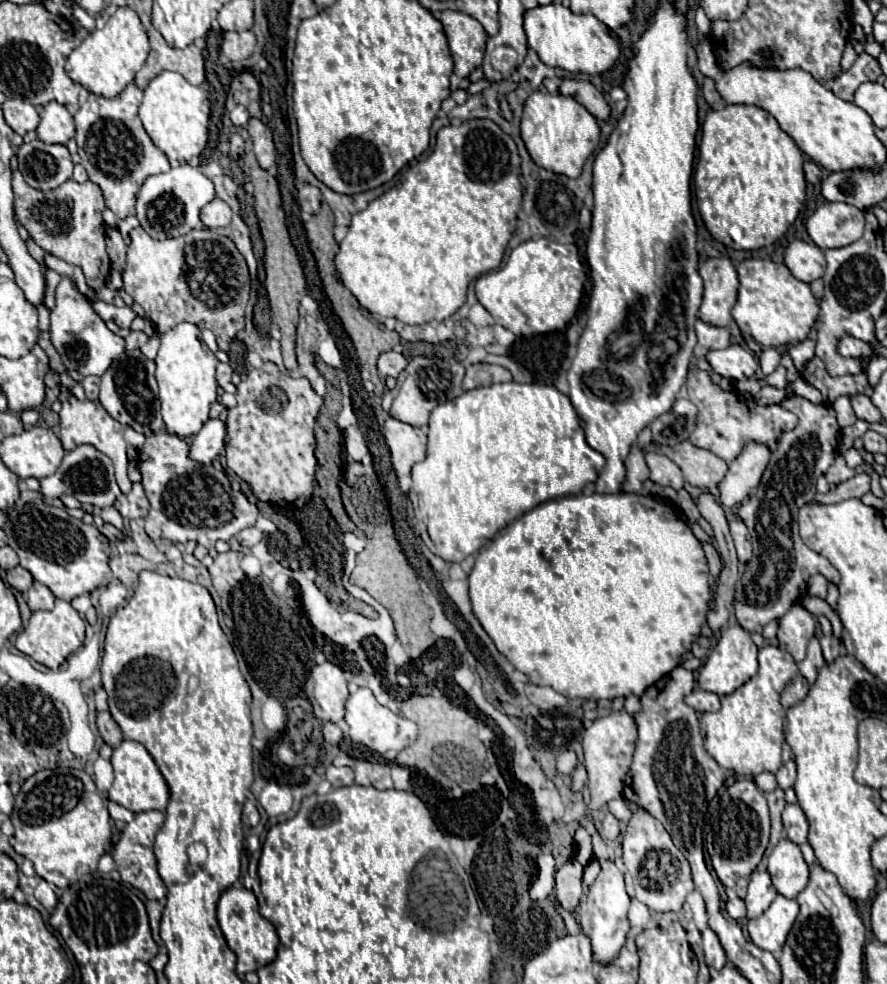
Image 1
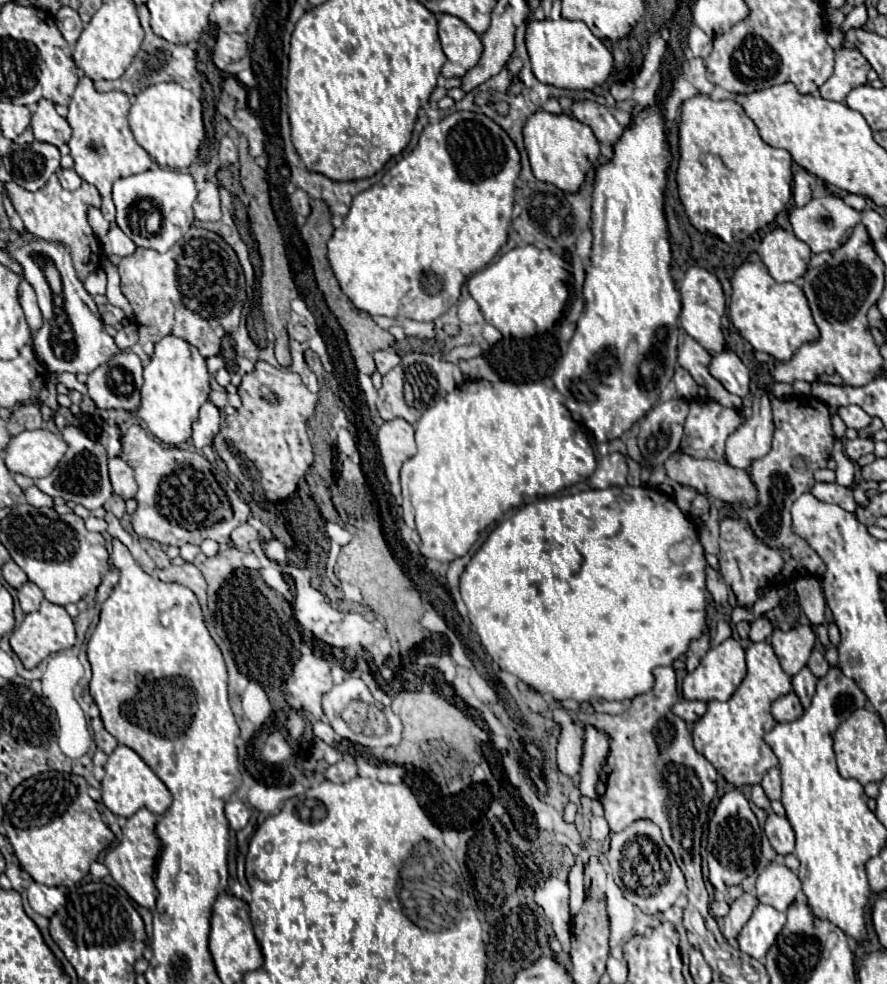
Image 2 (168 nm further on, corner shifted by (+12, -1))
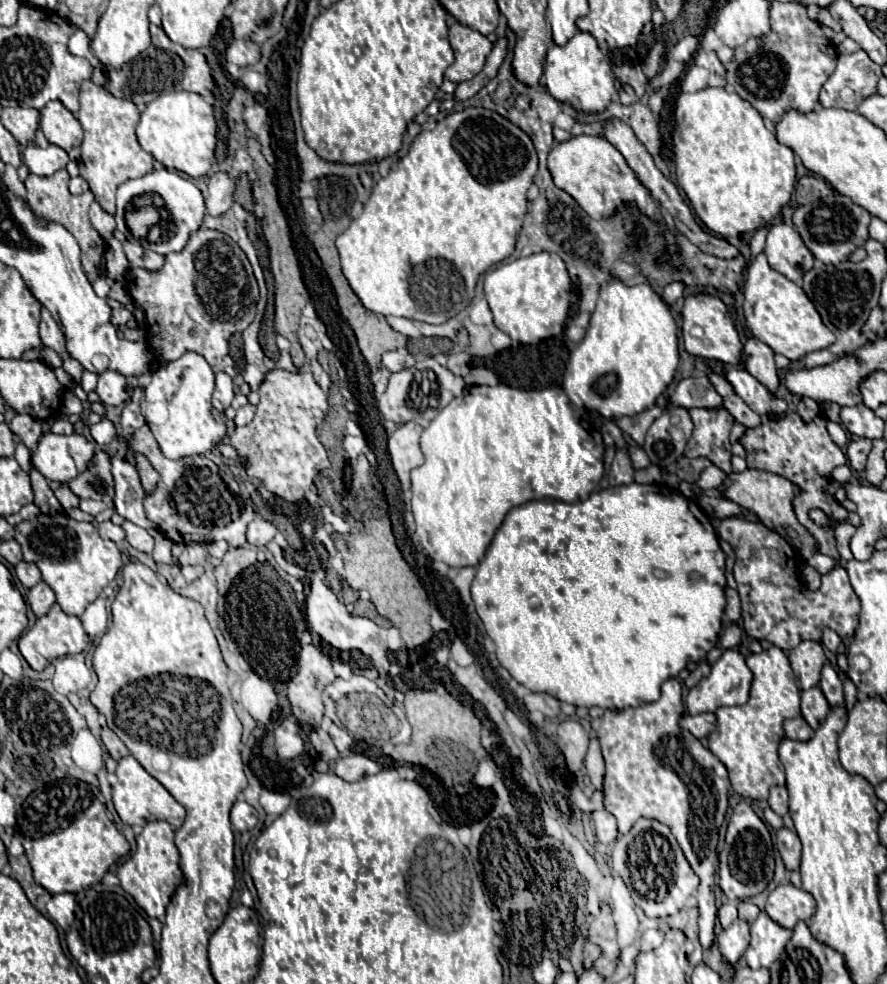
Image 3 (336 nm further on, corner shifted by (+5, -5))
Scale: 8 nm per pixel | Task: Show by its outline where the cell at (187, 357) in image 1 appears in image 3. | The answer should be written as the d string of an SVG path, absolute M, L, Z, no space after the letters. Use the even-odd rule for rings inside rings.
M184 353L166 369L158 369L152 375L150 385L144 387L142 415L168 459L204 455L226 437L224 417L216 411L212 413L212 391L212 367L198 353Z

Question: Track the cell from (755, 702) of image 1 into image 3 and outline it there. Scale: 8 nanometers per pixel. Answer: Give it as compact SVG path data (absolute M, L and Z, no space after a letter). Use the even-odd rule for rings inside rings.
M778 647L748 655L746 665L753 673L750 699L744 707L720 707L716 711L718 729L708 735L708 749L726 765L732 789L738 795L766 801L770 787L786 785L784 767L778 759L778 745L784 739L784 719L800 715L800 689L786 653Z

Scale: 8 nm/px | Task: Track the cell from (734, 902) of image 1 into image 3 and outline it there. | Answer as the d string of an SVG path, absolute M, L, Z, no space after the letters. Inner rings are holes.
M724 903L720 909L718 909L718 919L720 919L720 925L726 929L730 927L734 921L736 921L736 905L734 903Z

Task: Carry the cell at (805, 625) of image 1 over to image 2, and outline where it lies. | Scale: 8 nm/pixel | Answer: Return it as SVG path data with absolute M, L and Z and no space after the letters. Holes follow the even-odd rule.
M795 625L789 631L783 631L781 627L775 627L771 635L771 645L775 649L775 655L781 661L781 667L787 675L795 675L801 671L801 667L807 665L809 653L815 645L815 635L809 625Z

